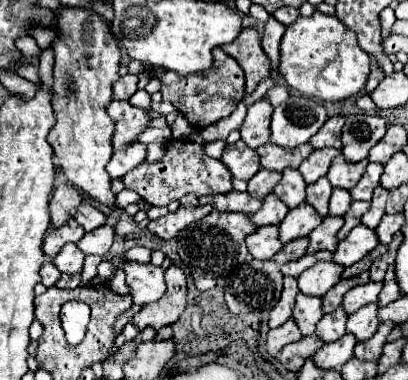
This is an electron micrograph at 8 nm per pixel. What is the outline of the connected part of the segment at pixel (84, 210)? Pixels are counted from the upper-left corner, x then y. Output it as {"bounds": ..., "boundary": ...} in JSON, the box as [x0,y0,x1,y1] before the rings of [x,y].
{"bounds":[75,202,107,232],"boundary":[[[81,202],[79,208],[77,208],[77,216],[75,216],[75,220],[85,228],[85,232],[91,232],[91,230],[103,226],[107,218],[105,218],[103,212],[99,212],[97,208],[93,208],[91,204]]]}

